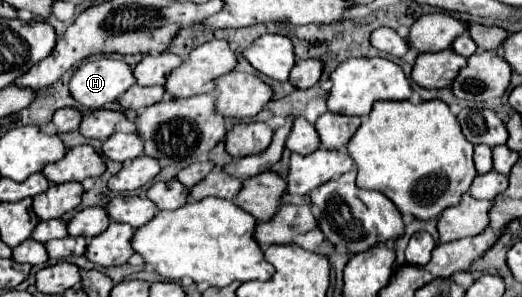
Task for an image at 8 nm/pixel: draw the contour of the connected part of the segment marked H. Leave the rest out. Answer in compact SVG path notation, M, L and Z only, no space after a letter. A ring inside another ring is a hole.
M96 59L82 63L70 83L70 95L88 109L100 109L106 103L116 101L128 87L132 87L132 67L120 59Z

